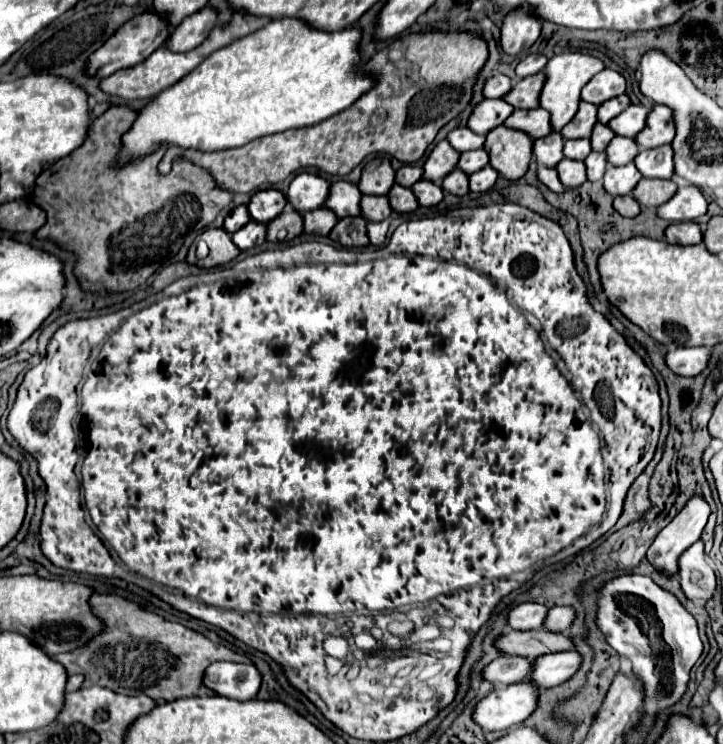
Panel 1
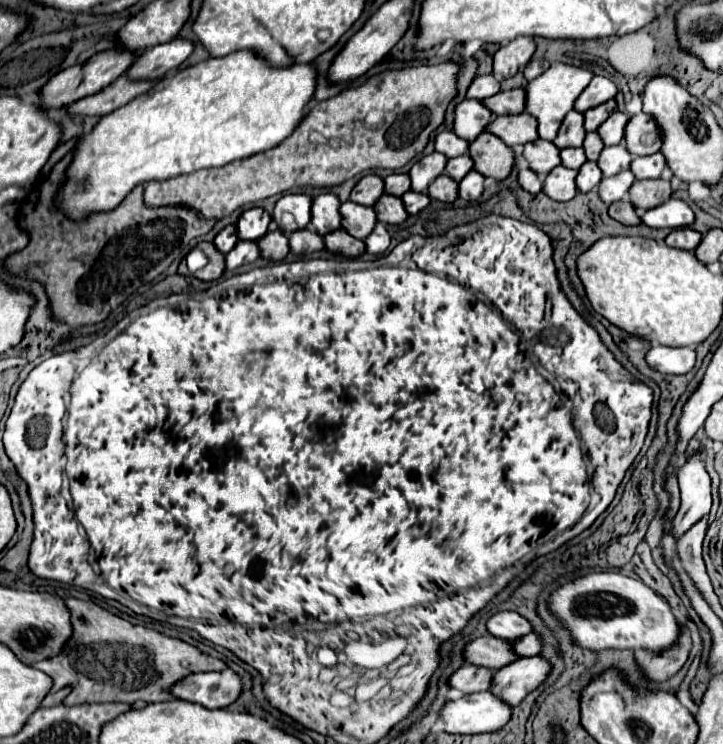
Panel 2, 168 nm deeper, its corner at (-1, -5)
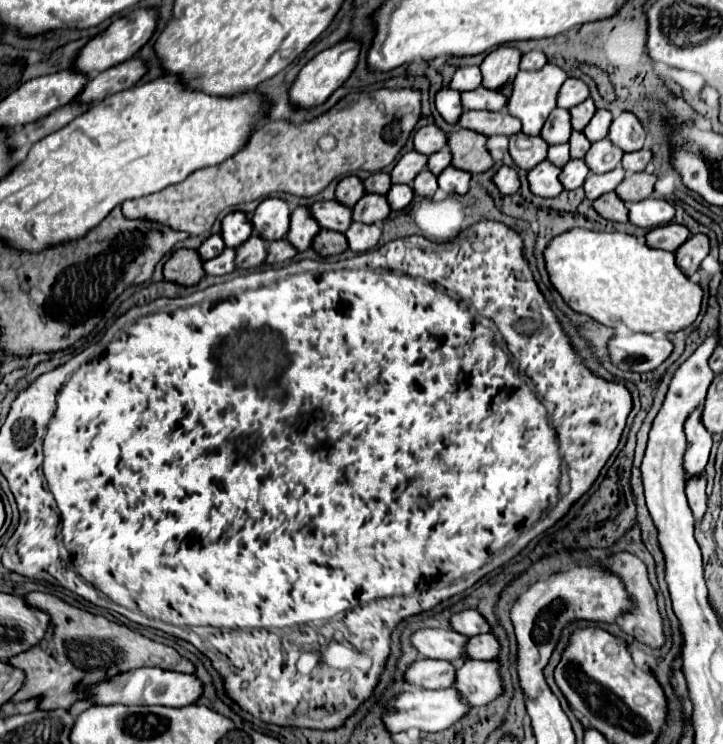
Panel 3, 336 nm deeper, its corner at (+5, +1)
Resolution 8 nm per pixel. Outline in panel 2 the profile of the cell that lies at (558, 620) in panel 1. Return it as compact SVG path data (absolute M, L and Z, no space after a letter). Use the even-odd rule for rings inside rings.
M530 632L530 634L514 640L512 646L514 646L514 652L516 652L518 656L526 658L526 656L538 656L538 654L542 652L542 648L544 648L544 642L542 642L540 634Z

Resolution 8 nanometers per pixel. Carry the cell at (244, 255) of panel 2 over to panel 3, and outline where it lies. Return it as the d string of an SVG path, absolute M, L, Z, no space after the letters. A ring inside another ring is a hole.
M226 248L220 256L204 262L204 272L206 276L222 276L222 274L230 274L234 270L234 256L236 252L232 248Z

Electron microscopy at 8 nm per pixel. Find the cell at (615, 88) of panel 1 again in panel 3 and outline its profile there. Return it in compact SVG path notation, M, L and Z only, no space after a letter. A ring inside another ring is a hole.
M568 78L556 96L556 106L570 110L572 106L584 102L590 96L588 86L578 78Z

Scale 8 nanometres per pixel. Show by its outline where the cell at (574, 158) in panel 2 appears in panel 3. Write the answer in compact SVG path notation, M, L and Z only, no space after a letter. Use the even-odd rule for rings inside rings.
M556 144L556 146L550 146L550 148L548 148L548 156L546 156L546 160L550 160L552 164L556 164L558 168L564 168L566 162L570 160L568 144Z

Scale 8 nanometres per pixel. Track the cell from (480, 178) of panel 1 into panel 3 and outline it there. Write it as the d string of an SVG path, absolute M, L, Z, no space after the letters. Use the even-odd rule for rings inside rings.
M448 166L438 176L438 188L446 194L466 194L470 188L468 184L470 184L470 174L454 166Z

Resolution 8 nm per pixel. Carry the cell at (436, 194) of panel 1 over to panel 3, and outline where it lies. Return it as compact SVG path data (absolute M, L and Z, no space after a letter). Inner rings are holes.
M392 186L386 192L386 200L392 210L404 210L410 204L412 196L414 196L414 192L410 186Z

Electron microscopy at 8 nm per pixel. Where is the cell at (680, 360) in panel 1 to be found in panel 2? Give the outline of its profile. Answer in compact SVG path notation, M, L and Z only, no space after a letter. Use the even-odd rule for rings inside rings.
M654 346L646 354L646 360L652 370L662 374L688 374L696 364L694 348L668 348L668 346Z

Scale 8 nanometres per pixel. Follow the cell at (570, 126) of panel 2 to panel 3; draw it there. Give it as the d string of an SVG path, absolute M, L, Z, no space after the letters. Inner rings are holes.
M562 108L552 110L552 114L548 116L548 120L544 122L542 132L540 132L540 136L542 136L550 146L568 142L570 134L572 134L570 114L568 114L568 110L562 110Z

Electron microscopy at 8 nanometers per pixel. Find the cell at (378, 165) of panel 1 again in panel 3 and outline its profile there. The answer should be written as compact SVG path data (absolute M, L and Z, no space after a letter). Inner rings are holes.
M346 176L336 186L336 202L352 208L364 196L364 186L358 176Z

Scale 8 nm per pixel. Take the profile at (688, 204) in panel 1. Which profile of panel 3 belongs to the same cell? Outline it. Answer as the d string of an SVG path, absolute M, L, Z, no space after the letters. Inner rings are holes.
M646 198L640 202L634 202L628 206L628 218L634 226L640 228L656 228L672 222L674 218L674 206L666 200L658 198Z

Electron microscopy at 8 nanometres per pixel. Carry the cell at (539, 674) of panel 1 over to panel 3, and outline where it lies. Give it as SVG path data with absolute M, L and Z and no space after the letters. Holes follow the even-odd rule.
M466 660L456 670L456 686L462 700L470 706L482 706L492 702L500 692L500 674L496 660Z

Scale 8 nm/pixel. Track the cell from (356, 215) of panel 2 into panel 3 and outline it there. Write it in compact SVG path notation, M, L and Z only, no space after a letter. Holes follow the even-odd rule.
M336 200L314 202L308 206L308 210L310 210L310 216L314 216L314 220L320 224L320 228L346 232L348 226L352 224L352 210L344 208Z

